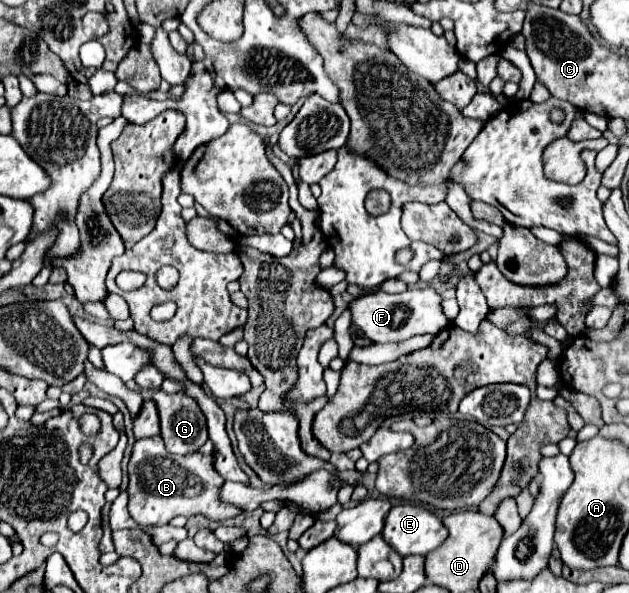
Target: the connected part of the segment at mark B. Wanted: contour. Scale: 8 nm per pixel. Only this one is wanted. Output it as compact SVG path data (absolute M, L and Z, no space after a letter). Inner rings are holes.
M160 435L138 439L132 449L132 457L128 463L128 493L130 503L128 511L132 519L146 527L146 525L166 525L172 517L194 517L204 515L208 521L224 521L240 515L242 511L236 505L226 505L218 501L218 489L222 487L224 479L214 469L212 455L202 455L194 451L190 455L172 455L166 451L164 441Z

